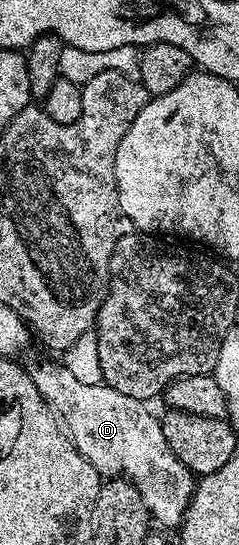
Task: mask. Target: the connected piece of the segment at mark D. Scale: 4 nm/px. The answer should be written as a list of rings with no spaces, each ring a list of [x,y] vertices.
[[[39,361],[35,366],[30,366],[29,372],[37,391],[61,422],[77,451],[85,455],[89,463],[93,463],[100,478],[122,477],[124,481],[131,481],[133,487],[137,487],[141,499],[145,499],[145,507],[152,522],[160,521],[159,525],[163,527],[182,526],[183,514],[187,512],[191,496],[195,494],[197,477],[189,467],[185,467],[185,463],[181,463],[181,459],[177,459],[177,455],[173,455],[169,443],[165,443],[162,420],[158,416],[154,417],[144,402],[129,399],[129,395],[121,395],[121,391],[113,391],[113,387],[102,383],[86,385],[78,382],[62,363],[55,363]]]

